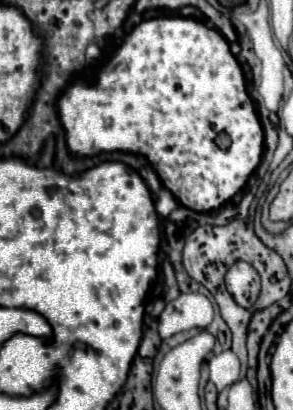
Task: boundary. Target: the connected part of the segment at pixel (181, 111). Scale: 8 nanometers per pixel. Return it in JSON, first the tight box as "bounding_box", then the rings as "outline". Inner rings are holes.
{"bounding_box":[58,18,264,212],"outline":[[[190,18],[144,20],[126,36],[124,44],[96,74],[98,82],[94,76],[76,80],[58,98],[58,112],[72,154],[92,156],[114,150],[144,154],[162,184],[180,204],[196,212],[210,212],[222,206],[248,182],[250,174],[260,164],[264,130],[260,128],[254,102],[246,92],[242,68],[218,30]],[[218,132],[226,132],[232,138],[230,148],[222,150],[214,144]]]}

